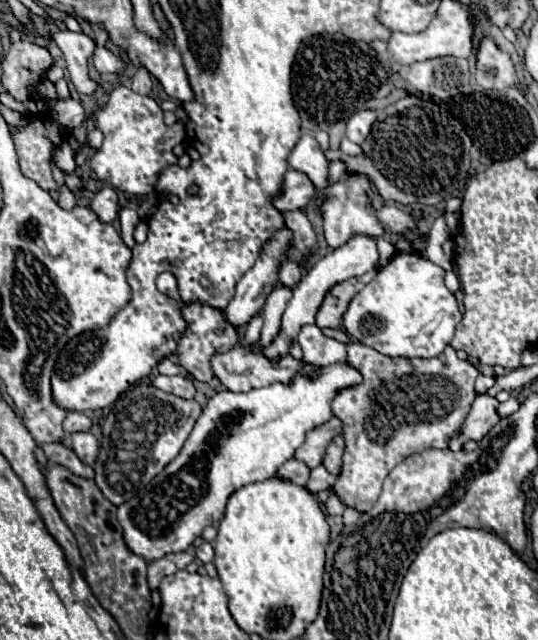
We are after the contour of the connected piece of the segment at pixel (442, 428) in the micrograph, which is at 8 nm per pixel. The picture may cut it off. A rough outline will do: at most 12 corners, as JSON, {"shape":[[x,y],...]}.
{"shape":[[354,341],[334,493],[364,513],[402,459],[448,447],[478,369],[450,345],[392,359]]}

